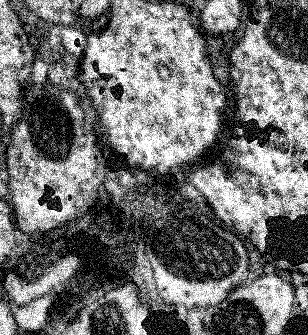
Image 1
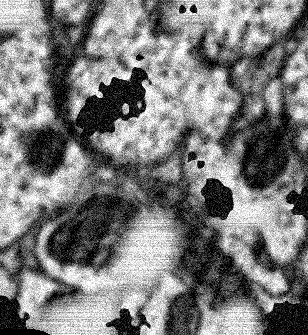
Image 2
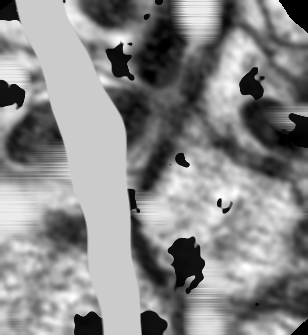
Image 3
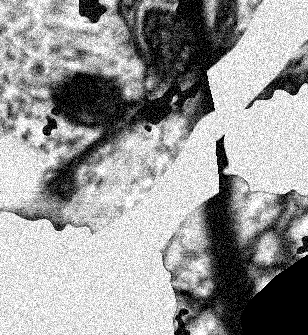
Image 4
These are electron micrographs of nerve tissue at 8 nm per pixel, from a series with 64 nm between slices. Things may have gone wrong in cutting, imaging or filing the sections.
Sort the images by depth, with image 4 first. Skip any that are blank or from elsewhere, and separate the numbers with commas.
4, 2, 3, 1

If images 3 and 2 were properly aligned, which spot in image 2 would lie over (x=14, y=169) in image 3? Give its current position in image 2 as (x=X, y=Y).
(x=47, y=230)

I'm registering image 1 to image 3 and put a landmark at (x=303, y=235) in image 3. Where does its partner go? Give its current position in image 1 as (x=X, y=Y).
(x=105, y=29)

